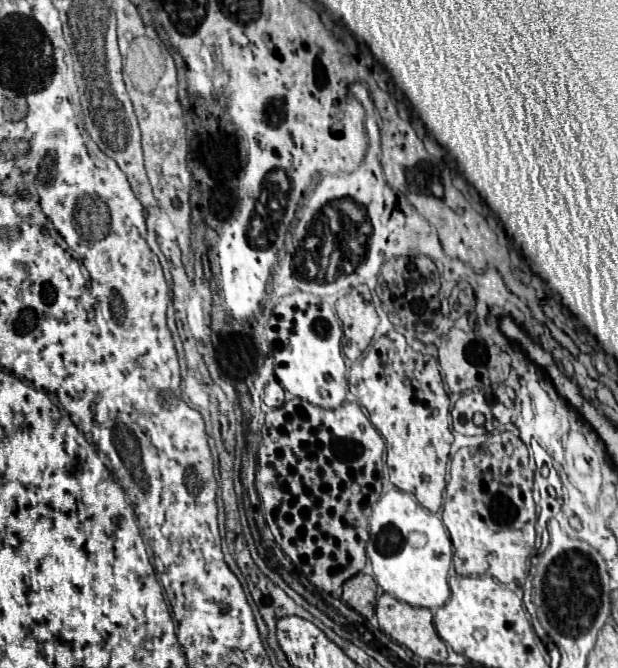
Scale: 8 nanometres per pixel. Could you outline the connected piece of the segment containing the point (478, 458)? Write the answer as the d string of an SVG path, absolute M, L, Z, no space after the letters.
M512 424L506 428L506 426L486 426L486 434L482 434L482 442L478 446L468 446L468 448L460 448L454 458L452 458L452 468L450 468L450 482L446 486L446 502L444 502L444 508L442 508L442 520L450 532L450 538L452 538L452 544L454 544L454 570L458 576L492 576L496 580L500 580L502 584L510 584L510 582L520 582L522 578L526 578L526 572L528 572L528 556L530 556L530 550L534 546L534 540L536 540L536 530L534 530L534 524L536 524L536 508L534 508L534 500L532 500L532 470L530 470L530 464L528 464L528 448L526 444L518 438L516 430Z

